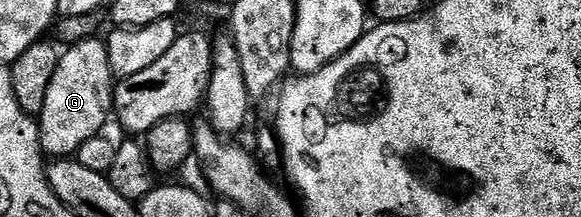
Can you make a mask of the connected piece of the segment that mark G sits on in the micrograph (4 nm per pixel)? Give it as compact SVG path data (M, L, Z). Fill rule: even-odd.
M92 37L70 44L59 56L53 79L46 90L44 109L37 116L39 146L44 156L74 156L83 143L99 137L107 119L109 123L112 103L113 76L106 42Z

